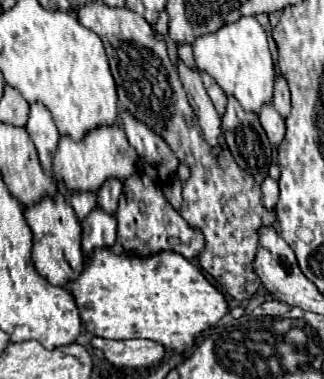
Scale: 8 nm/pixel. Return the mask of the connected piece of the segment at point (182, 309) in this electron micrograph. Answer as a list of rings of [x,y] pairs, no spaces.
[[[112,248],[96,250],[86,260],[86,268],[82,270],[80,278],[68,284],[68,290],[74,294],[80,316],[90,334],[110,340],[146,338],[174,350],[176,354],[190,350],[204,330],[208,330],[228,314],[228,304],[222,292],[212,286],[194,264],[190,264],[184,256],[176,252],[160,252],[152,258],[142,260],[136,256],[116,254]]]

